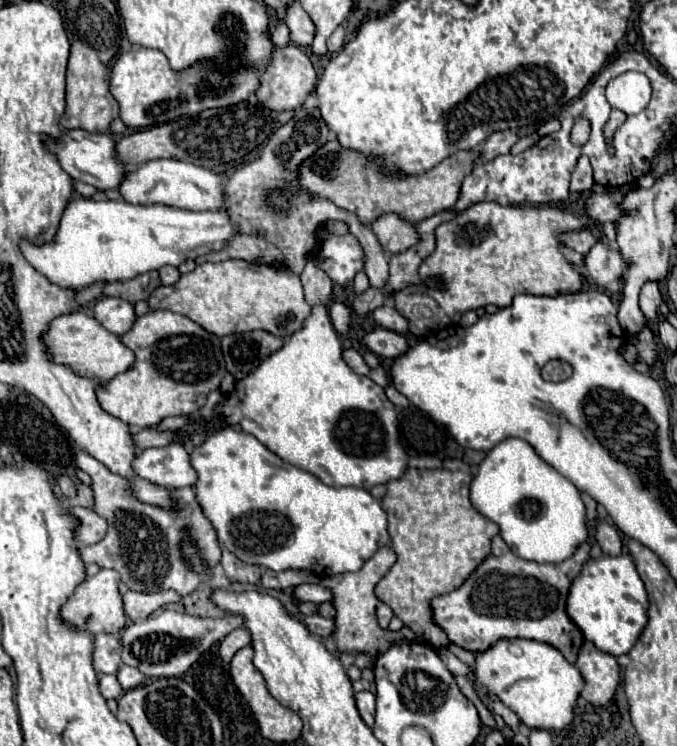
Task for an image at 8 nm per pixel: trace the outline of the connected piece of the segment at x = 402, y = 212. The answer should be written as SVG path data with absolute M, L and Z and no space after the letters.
M336 138L328 140L322 148L316 150L310 158L302 160L298 166L298 176L286 184L286 188L274 188L268 192L268 200L280 208L292 208L290 198L302 190L310 198L326 198L334 202L338 208L348 210L358 216L360 224L370 224L378 216L384 214L398 214L402 220L416 224L436 212L452 208L452 204L458 198L462 180L470 174L474 160L478 158L478 152L456 152L454 156L448 156L444 162L440 162L436 168L430 170L430 174L424 176L384 176L378 168L378 160L366 158L366 190L364 190L364 156L358 152L346 150L338 144Z

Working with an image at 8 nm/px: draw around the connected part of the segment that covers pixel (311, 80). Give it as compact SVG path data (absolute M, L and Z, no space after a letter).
M288 44L282 48L274 48L266 70L260 74L260 88L256 90L256 98L268 110L296 110L306 102L314 86L316 86L316 72L310 58L302 48Z

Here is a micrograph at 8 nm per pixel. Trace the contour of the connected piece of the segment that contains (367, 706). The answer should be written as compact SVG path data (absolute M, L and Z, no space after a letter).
M356 692L356 708L362 716L362 720L372 728L374 724L374 704L376 704L376 696L372 692Z

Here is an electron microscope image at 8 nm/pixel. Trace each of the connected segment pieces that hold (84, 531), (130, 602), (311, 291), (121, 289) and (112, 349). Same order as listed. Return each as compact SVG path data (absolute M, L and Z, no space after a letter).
M72 508L68 512L78 520L78 528L74 536L80 544L96 544L98 540L102 540L102 536L106 534L106 520L102 520L94 510Z
M126 592L122 594L124 602L124 614L130 620L148 618L152 612L156 612L160 606L168 602L178 602L180 596L176 592L156 592L156 594L144 594L144 592Z
M310 258L304 266L304 272L300 274L302 286L304 286L304 294L306 294L306 302L310 306L314 304L328 304L330 294L332 294L332 280L330 276L320 268L320 264Z
M136 276L134 280L128 282L114 282L114 284L106 284L102 290L102 296L112 296L112 298L120 298L126 300L130 304L138 302L138 300L146 300L150 294L150 278L148 276Z
M70 312L56 316L50 322L48 330L42 334L42 344L46 346L46 354L54 364L68 366L78 376L102 382L114 378L118 372L124 372L134 362L134 354L120 342L120 338L110 334L92 316L84 312Z

